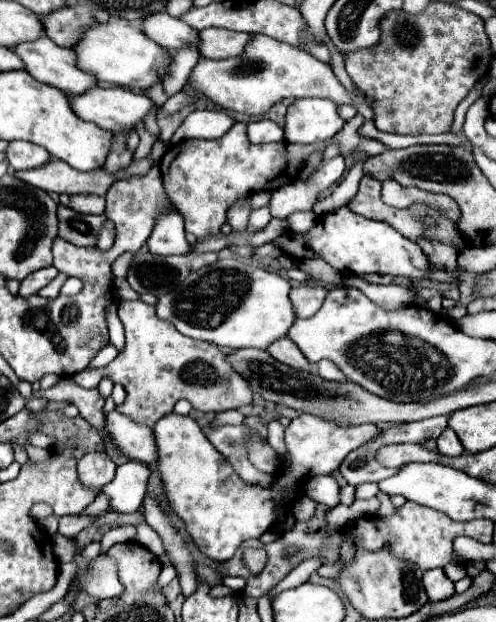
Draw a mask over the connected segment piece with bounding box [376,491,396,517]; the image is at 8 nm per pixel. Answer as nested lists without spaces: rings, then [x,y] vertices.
[[[380,491],[380,493],[376,495],[376,497],[380,499],[380,509],[378,509],[378,517],[390,517],[390,515],[392,515],[392,513],[394,513],[396,509],[394,509],[394,505],[392,505],[392,503],[388,501],[388,495]]]

